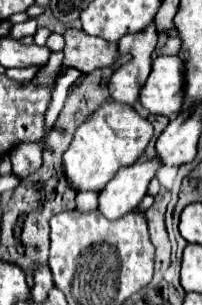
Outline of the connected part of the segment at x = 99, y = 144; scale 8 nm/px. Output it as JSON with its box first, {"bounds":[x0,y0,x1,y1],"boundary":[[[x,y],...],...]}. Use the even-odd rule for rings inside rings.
{"bounds":[64,101,152,191],"boundary":[[[108,101],[102,103],[84,123],[78,125],[74,139],[64,153],[64,173],[76,191],[100,191],[120,167],[136,163],[152,139],[152,125],[140,117],[132,105]]]}

